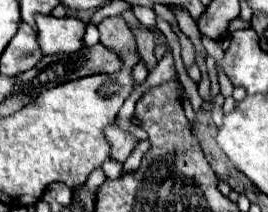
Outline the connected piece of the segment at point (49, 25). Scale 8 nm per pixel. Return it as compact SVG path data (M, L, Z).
M37 16L37 40L45 54L71 54L81 48L85 24L77 18Z

